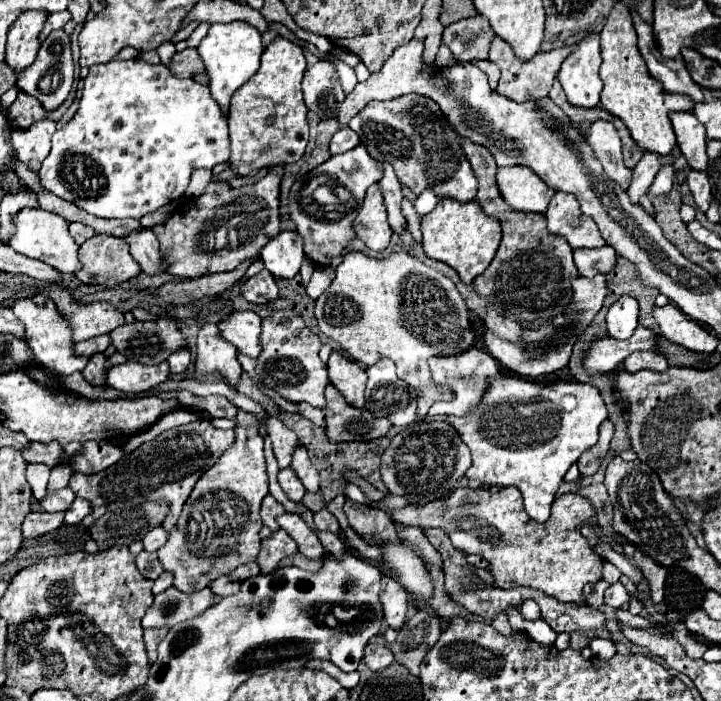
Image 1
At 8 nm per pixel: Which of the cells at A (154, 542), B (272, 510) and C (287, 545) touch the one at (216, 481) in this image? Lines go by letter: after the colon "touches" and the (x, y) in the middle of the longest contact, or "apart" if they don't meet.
A: touches (165, 542)
B: touches (260, 508)
C: touches (259, 549)

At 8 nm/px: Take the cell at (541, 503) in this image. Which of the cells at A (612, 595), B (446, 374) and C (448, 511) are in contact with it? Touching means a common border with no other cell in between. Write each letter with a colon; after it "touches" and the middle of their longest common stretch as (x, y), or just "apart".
A: apart
B: touches (485, 391)
C: touches (525, 509)

